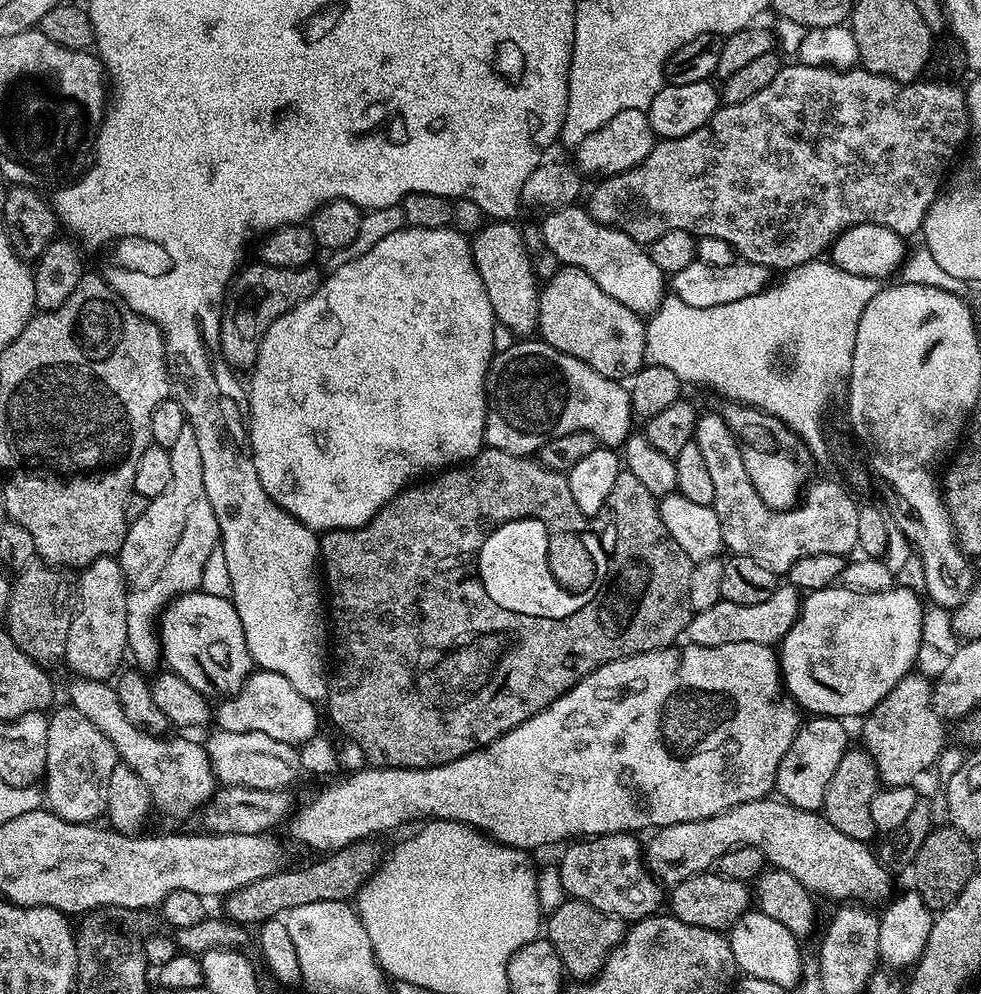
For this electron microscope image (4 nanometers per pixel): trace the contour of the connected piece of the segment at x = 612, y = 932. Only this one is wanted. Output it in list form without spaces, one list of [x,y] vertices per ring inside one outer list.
[[[571,898],[564,899],[562,906],[546,916],[546,939],[560,956],[563,969],[574,978],[595,976],[604,967],[609,952],[614,951],[623,940],[625,931],[625,921],[619,916],[594,910],[594,906]]]

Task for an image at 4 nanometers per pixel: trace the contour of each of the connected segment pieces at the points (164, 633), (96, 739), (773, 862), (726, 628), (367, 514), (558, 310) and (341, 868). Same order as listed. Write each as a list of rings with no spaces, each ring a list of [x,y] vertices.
[[[201,590],[177,596],[158,617],[158,635],[163,663],[186,682],[190,682],[190,686],[205,694],[211,693],[212,684],[218,691],[224,692],[220,694],[235,694],[254,671],[252,655],[246,646],[246,634],[242,630],[238,610],[229,598],[216,597]]]
[[[71,706],[58,708],[48,716],[46,804],[66,822],[90,824],[99,821],[99,816],[103,817],[108,811],[106,790],[110,790],[110,774],[118,763],[116,747],[90,718],[86,718],[86,714],[82,714],[82,710]]]
[[[772,799],[742,802],[710,818],[667,824],[664,828],[655,829],[644,848],[644,863],[648,871],[661,885],[675,886],[696,872],[709,871],[731,848],[754,846],[762,850],[771,867],[794,874],[794,878],[798,878],[809,892],[821,892],[835,902],[852,902],[857,898],[864,902],[884,902],[893,895],[893,873],[886,871],[877,853],[873,849],[871,852],[865,841],[842,834],[842,830],[838,830],[838,826],[830,823],[820,812],[807,812],[793,804],[785,804],[783,799]]]
[[[781,583],[766,598],[766,602],[754,602],[754,606],[742,606],[729,600],[719,600],[710,610],[695,613],[686,629],[688,644],[698,646],[726,646],[730,642],[758,642],[769,646],[779,645],[784,635],[794,626],[800,613],[802,596],[791,584]]]
[[[455,227],[399,228],[394,234],[382,238],[382,242],[364,256],[335,265],[332,271],[336,272],[329,276],[327,273],[320,281],[320,289],[310,294],[306,302],[298,302],[294,310],[282,314],[282,318],[266,330],[256,365],[250,369],[252,381],[246,384],[248,433],[262,490],[266,490],[266,494],[270,494],[272,501],[282,506],[282,510],[320,534],[335,528],[361,528],[370,523],[374,514],[378,514],[378,510],[382,510],[382,506],[389,504],[406,486],[449,466],[473,460],[481,452],[485,447],[484,427],[488,413],[488,368],[498,348],[496,315],[476,269],[469,237],[456,231]]]
[[[560,266],[557,269],[557,272],[548,281],[543,281],[540,289],[539,339],[554,346],[554,350],[562,350],[562,354],[570,354],[574,358],[586,362],[586,366],[598,370],[598,374],[602,374],[606,378],[621,382],[627,381],[645,365],[645,321],[634,310],[626,310],[626,306],[622,306],[622,302],[610,298],[610,294],[606,294],[606,290],[602,290],[602,286],[598,286],[598,282],[594,282],[594,278],[590,278],[590,274],[586,274],[586,270],[567,266]]]
[[[379,839],[357,840],[350,846],[339,848],[337,852],[321,855],[305,868],[285,867],[266,878],[258,878],[258,882],[242,886],[237,892],[229,892],[223,901],[228,911],[225,912],[227,919],[245,926],[259,926],[266,920],[283,917],[294,910],[294,906],[306,906],[309,902],[351,901],[385,859],[386,848],[376,840]]]

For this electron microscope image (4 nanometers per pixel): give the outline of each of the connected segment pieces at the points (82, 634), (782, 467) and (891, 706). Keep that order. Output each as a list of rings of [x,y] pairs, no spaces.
[[[115,555],[103,556],[90,562],[79,573],[80,581],[74,584],[74,611],[70,622],[70,638],[66,638],[66,650],[63,659],[68,660],[77,677],[86,680],[107,681],[117,675],[120,663],[128,652],[128,635],[126,634],[126,594],[128,585],[124,583],[124,571]]]
[[[732,402],[727,405],[728,409],[723,409],[722,415],[724,420],[730,426],[730,430],[736,435],[736,442],[739,444],[742,450],[742,462],[746,462],[746,472],[750,474],[750,480],[754,482],[754,488],[758,490],[758,494],[762,498],[762,502],[766,502],[772,508],[795,508],[798,501],[801,499],[802,493],[807,489],[810,481],[813,479],[812,476],[812,463],[814,463],[814,457],[812,451],[808,449],[802,442],[802,438],[794,430],[790,430],[790,426],[786,426],[778,418],[774,418],[770,414],[766,414],[761,408],[753,408],[746,404],[740,404]]]
[[[916,675],[903,676],[898,686],[894,686],[894,690],[890,690],[890,694],[886,694],[886,698],[882,698],[882,702],[878,702],[878,706],[874,706],[874,710],[862,720],[862,747],[872,756],[876,769],[880,772],[881,781],[890,788],[915,785],[916,779],[928,767],[931,769],[937,763],[940,753],[946,748],[946,720],[932,703],[933,681]]]

